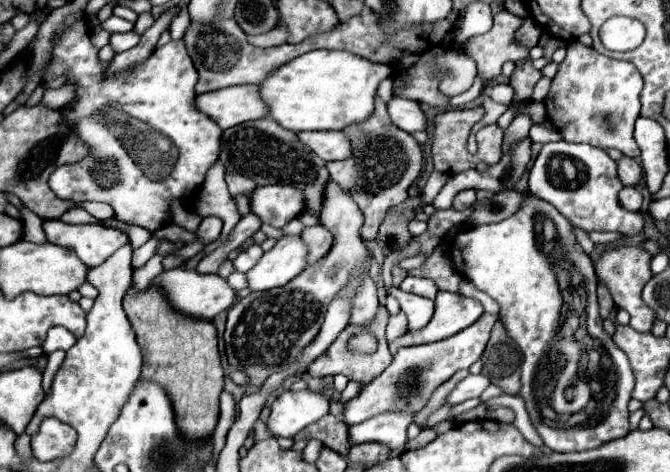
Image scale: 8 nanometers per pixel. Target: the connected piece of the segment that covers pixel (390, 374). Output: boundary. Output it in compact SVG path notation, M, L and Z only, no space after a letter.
M483 314L475 324L451 338L423 346L399 348L393 356L393 362L375 380L371 380L355 398L343 404L343 422L347 426L353 426L383 412L417 414L443 382L447 382L457 370L465 370L481 358L493 324L495 318L491 314Z

